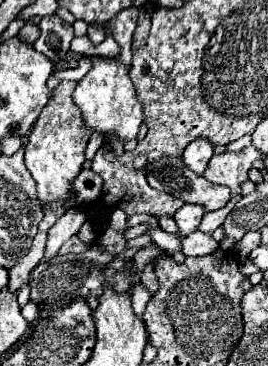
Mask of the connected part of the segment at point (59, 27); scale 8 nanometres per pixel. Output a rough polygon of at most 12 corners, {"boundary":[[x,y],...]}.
{"boundary":[[44,16],[34,48],[50,60],[68,58],[72,24]]}

